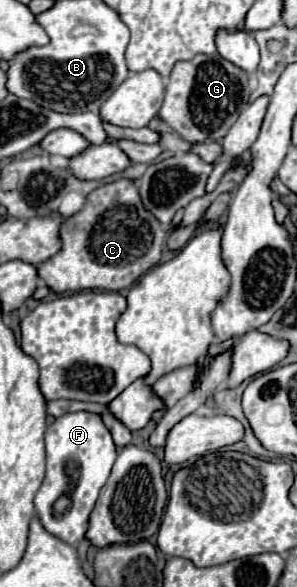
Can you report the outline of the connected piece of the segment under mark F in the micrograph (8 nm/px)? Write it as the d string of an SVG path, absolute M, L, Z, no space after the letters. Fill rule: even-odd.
M88 411L66 413L46 429L46 477L36 493L34 505L48 533L70 545L86 537L90 513L96 505L100 489L106 485L110 477L116 455L118 453L110 431L102 423L102 419L98 419L98 415L94 413ZM60 495L72 497L70 507L62 515L54 513L54 503Z

